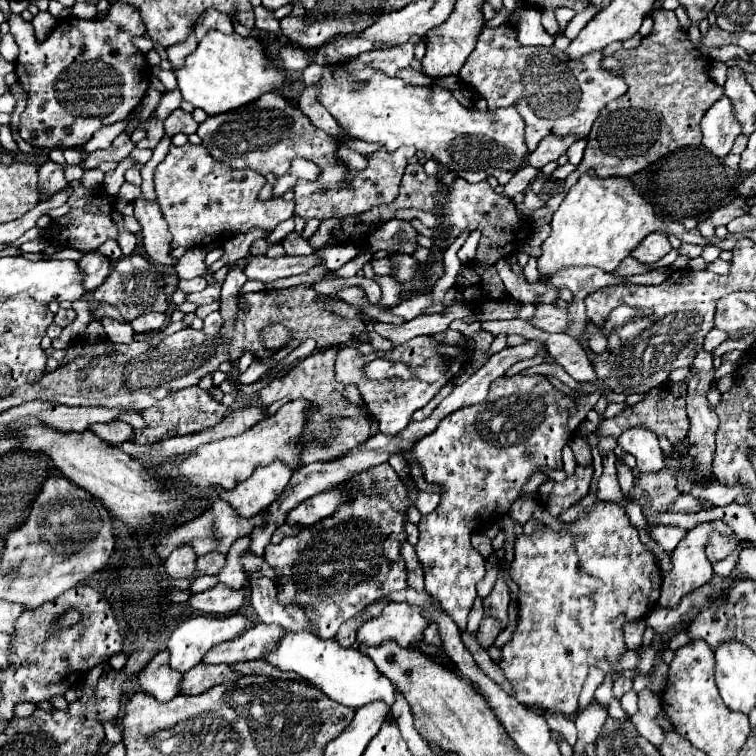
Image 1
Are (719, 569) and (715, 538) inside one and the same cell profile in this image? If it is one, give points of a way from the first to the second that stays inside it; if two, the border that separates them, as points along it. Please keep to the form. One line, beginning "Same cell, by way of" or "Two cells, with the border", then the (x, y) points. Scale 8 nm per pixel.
Two cells, with the border (713, 564), (717, 563), (718, 561), (726, 559), (726, 557), (728, 557), (741, 543), (741, 540)

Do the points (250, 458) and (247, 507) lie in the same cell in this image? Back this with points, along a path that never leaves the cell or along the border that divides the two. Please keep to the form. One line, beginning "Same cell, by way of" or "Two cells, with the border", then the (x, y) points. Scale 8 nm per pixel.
Two cells, with the border (221, 487), (226, 491), (231, 491), (238, 483), (242, 483), (249, 476), (252, 476), (258, 467), (265, 467), (267, 464), (278, 460)

